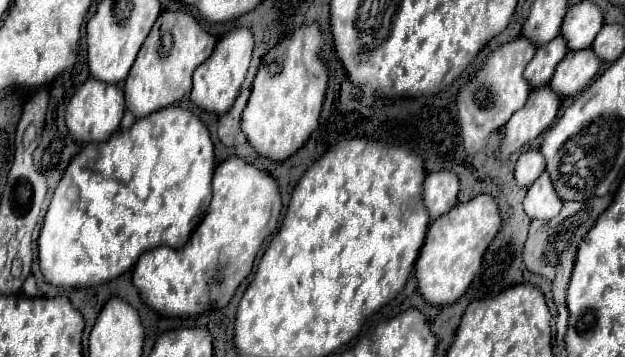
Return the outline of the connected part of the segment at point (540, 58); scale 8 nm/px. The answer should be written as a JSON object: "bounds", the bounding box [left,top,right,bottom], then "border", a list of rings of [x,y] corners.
{"bounds":[524,35,568,87],"border":[[[558,35],[556,39],[552,39],[546,47],[538,47],[534,59],[526,65],[524,77],[530,81],[532,87],[540,87],[546,85],[552,79],[552,73],[556,69],[556,65],[560,63],[560,59],[568,53],[566,47],[566,39],[562,39],[562,35]]]}

